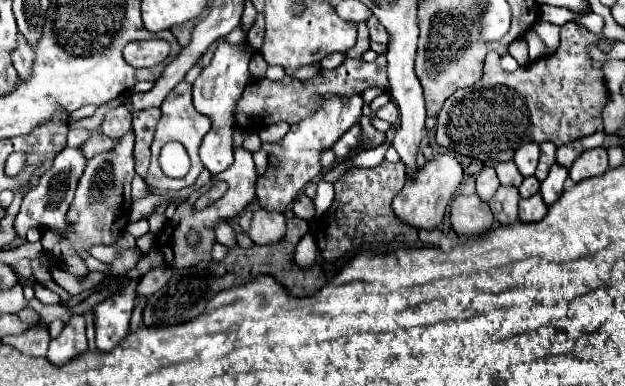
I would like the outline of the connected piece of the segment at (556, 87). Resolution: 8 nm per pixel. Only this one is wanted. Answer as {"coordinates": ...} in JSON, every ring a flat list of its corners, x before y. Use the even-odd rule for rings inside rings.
{"coordinates":[[572,21,562,25,560,35,562,41,556,53,544,55,524,67,518,67,514,73,508,73,500,67,498,55,494,51,488,53,482,79,470,87,454,91,452,97,444,103,438,115,436,143,446,151,468,155,480,161,510,161,516,149,528,141,552,141,556,147,560,147,574,139,588,137,594,131,602,131,602,111,608,103,608,87,604,73,594,67,594,61,588,55,588,45,596,45,598,35]]}

